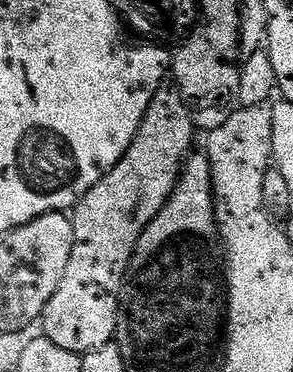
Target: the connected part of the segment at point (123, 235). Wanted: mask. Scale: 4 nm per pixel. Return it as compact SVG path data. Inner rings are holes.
M172 83L161 85L126 155L122 155L120 162L101 181L94 183L94 187L90 187L90 191L86 191L86 195L71 210L74 251L70 251L70 264L66 266L66 275L62 275L62 283L58 283L58 291L54 291L50 303L46 303L44 314L38 322L39 328L44 328L41 329L43 336L48 337L50 343L58 343L58 347L81 355L113 344L118 327L120 290L124 288L124 276L132 262L134 247L142 231L146 231L154 215L162 211L162 207L176 190L182 166L194 149L192 133L194 134L192 110L188 108L180 90Z

